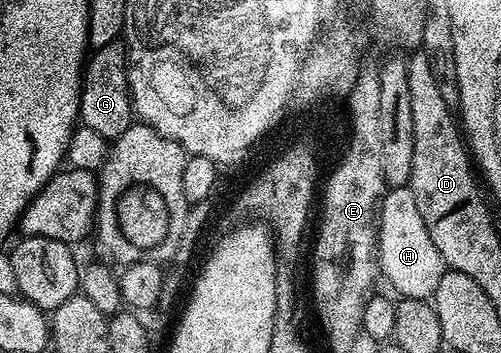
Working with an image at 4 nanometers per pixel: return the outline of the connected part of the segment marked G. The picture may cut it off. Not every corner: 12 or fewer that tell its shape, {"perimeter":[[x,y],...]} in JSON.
{"perimeter":[[127,46],[90,53],[82,127],[113,142],[133,123]]}

